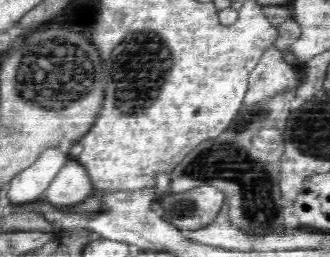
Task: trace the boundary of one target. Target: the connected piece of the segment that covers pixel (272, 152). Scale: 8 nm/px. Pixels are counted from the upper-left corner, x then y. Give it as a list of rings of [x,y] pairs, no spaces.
[[[294,85],[289,91],[280,91],[268,99],[261,100],[254,105],[242,106],[238,114],[234,116],[230,126],[220,136],[201,142],[183,161],[175,166],[170,173],[170,189],[167,193],[176,194],[202,185],[216,187],[225,194],[229,211],[226,215],[232,225],[237,226],[248,236],[268,236],[268,234],[280,234],[284,232],[283,194],[280,190],[280,158],[284,152],[284,142],[274,140],[262,140],[256,138],[260,128],[272,128],[278,132],[285,132],[288,121],[296,105],[293,96],[298,85]]]

